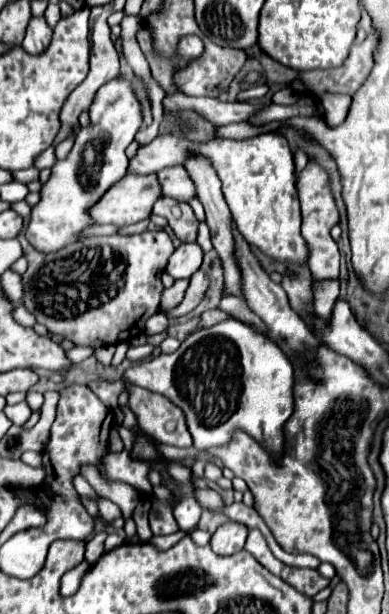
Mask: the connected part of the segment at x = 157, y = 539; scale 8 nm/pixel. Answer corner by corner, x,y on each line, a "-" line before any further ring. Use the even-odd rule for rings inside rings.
178,531
174,535
154,535
152,539
148,539
148,543
152,543
156,549
170,549
172,545
176,545
186,533

